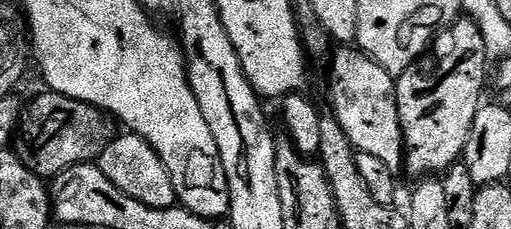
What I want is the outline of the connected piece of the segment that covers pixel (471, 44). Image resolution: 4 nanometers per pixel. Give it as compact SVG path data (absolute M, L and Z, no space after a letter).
M461 17L451 24L447 29L441 30L434 39L434 51L436 47L436 68L433 71L416 71L409 69L396 79L396 100L400 106L400 127L404 130L404 149L406 152L407 170L412 170L417 177L436 177L441 173L447 172L455 163L461 162L462 156L468 149L468 138L472 135L472 126L476 120L476 115L480 112L484 95L484 78L488 75L488 59L490 52L486 45L486 37L483 36L482 29L476 20L471 17Z

